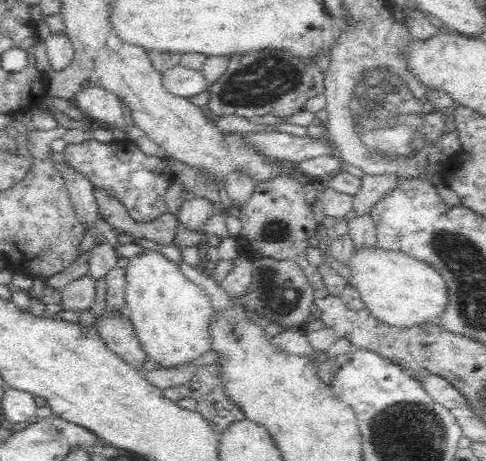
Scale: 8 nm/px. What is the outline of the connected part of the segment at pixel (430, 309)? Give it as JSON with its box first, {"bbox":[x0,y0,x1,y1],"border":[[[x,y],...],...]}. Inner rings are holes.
{"bbox":[348,247,450,329],"border":[[[379,247],[365,248],[356,251],[349,260],[348,266],[351,268],[353,277],[350,283],[353,284],[360,293],[364,306],[383,323],[395,329],[411,329],[423,325],[439,323],[445,315],[450,305],[450,292],[448,285],[445,285],[441,274],[431,264],[417,261],[414,256],[404,254],[400,251],[389,251]]]}

